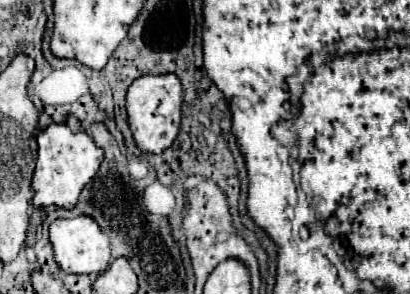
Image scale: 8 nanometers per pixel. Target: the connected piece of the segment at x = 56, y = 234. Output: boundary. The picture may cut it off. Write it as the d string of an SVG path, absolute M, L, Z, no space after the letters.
M75 216L75 218L57 218L49 226L49 236L55 252L57 264L65 272L73 274L97 274L109 268L111 264L111 240L103 232L103 228L97 224L91 216Z

